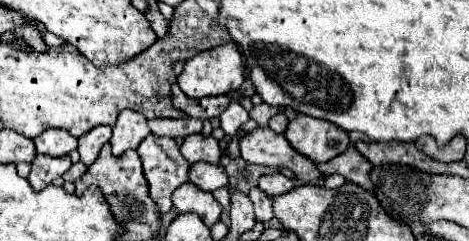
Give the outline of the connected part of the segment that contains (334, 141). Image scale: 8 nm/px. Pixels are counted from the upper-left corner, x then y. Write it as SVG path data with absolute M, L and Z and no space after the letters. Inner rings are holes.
M297 114L289 122L285 138L295 150L299 150L317 164L335 158L337 154L345 152L351 144L345 130L337 128L327 120L311 118L307 114Z

